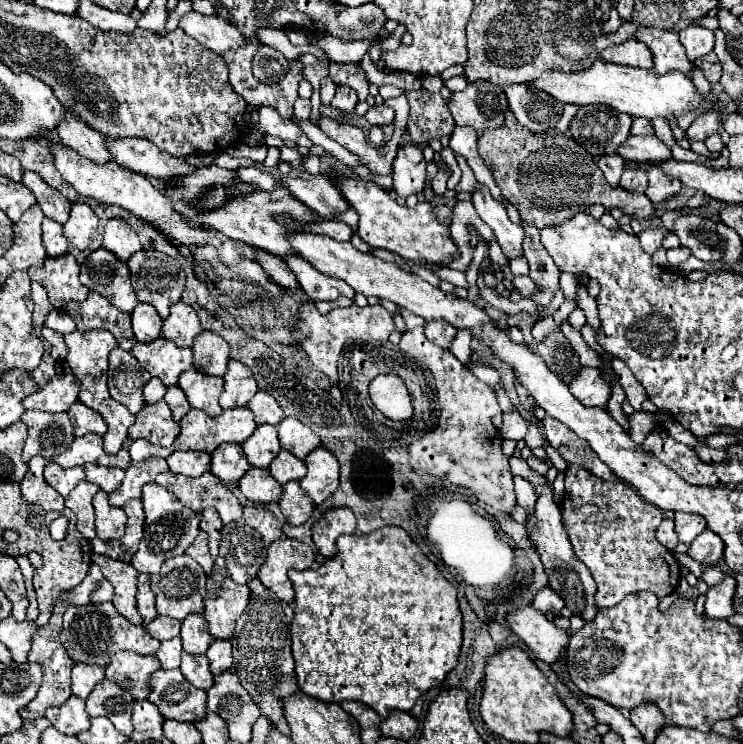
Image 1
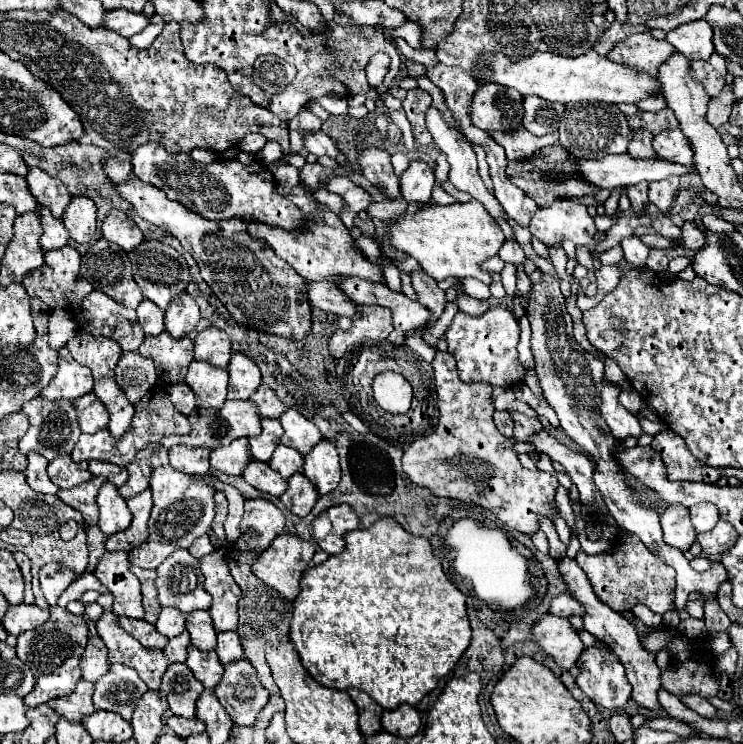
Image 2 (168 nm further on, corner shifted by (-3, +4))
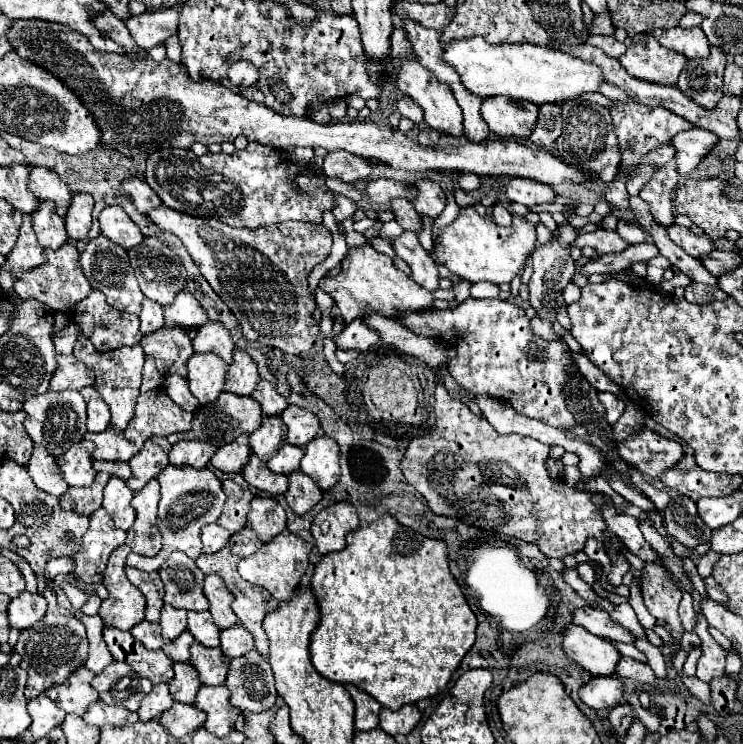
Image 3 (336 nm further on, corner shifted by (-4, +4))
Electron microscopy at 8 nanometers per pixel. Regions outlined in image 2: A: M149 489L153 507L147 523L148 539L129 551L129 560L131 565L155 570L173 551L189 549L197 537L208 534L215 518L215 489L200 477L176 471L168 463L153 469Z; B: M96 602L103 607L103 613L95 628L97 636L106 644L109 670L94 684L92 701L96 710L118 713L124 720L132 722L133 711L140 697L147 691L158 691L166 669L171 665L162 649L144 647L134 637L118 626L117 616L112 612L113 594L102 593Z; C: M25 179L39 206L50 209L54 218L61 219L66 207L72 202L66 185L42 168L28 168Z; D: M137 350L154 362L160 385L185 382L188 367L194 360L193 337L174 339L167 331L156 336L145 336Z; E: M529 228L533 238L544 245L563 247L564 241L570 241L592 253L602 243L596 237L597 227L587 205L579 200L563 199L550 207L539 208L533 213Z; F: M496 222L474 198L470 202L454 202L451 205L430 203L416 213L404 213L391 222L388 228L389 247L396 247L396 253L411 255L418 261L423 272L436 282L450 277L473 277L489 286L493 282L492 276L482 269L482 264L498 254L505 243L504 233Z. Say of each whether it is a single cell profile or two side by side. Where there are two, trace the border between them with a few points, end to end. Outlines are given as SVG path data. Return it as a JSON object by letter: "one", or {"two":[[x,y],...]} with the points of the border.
{"A":"one","B":{"two":[[109,664],[119,662],[129,666],[149,690]]},"C":"one","D":"one","E":"one","F":"one"}

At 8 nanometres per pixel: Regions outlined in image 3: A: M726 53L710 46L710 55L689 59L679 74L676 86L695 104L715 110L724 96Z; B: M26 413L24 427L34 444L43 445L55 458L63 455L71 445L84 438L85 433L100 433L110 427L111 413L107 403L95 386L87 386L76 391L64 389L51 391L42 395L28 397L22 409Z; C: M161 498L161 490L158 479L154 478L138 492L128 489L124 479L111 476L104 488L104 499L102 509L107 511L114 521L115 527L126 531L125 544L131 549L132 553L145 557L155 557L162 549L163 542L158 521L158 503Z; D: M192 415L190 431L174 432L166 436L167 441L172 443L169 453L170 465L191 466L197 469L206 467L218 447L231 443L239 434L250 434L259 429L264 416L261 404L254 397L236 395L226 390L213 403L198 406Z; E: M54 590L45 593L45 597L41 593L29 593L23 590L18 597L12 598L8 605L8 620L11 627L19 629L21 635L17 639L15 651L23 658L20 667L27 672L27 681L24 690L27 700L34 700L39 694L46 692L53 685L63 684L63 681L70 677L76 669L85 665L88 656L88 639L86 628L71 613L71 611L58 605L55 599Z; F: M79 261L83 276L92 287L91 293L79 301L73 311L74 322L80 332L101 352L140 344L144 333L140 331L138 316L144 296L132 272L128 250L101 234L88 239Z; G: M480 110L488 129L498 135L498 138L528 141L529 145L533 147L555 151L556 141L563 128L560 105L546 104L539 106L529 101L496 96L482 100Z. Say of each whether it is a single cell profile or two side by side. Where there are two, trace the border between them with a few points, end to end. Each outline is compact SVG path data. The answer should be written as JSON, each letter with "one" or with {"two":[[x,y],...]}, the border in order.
{"A":"one","B":{"two":[[80,391],[85,401],[85,428],[88,431]]},"C":{"two":[[134,492],[130,504],[135,511],[135,520],[126,531]]},"D":{"two":[[172,444],[181,439],[196,439],[204,440],[216,448]]},"E":{"two":[[45,597],[47,607],[42,617],[21,631]]},"F":{"two":[[92,289],[97,289],[112,306],[126,312],[133,312],[137,316]]},"G":{"two":[[540,106],[534,127],[527,140]]}}

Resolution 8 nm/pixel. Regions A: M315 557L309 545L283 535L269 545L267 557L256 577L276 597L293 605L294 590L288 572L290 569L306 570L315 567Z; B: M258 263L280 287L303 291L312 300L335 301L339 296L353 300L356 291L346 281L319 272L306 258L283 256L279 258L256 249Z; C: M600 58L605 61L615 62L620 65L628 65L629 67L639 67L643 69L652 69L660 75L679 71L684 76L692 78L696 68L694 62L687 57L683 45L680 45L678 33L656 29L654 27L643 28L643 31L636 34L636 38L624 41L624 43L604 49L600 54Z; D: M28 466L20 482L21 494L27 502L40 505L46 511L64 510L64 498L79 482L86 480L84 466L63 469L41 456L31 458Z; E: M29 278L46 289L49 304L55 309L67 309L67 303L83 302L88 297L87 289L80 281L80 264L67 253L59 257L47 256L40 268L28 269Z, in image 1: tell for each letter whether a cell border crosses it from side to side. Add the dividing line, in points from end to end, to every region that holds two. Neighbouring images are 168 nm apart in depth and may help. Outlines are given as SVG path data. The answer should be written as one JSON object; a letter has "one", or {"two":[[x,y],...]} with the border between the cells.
{"A":"one","B":{"two":[[281,259],[289,267],[302,290]]},"C":{"two":[[635,38],[640,40],[650,51],[654,67]]},"D":{"two":[[48,460],[43,467],[44,478],[63,498]]},"E":"one"}

